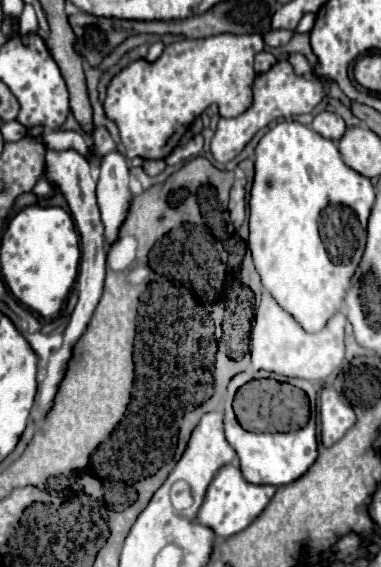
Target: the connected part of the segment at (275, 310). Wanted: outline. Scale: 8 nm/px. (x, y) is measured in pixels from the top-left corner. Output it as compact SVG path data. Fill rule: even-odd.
M263 294L261 302L255 312L255 322L251 326L251 362L253 370L267 370L289 378L303 378L303 380L325 380L345 356L343 344L343 330L345 330L345 314L335 312L331 320L319 332L305 332L299 322L285 312L271 294Z

